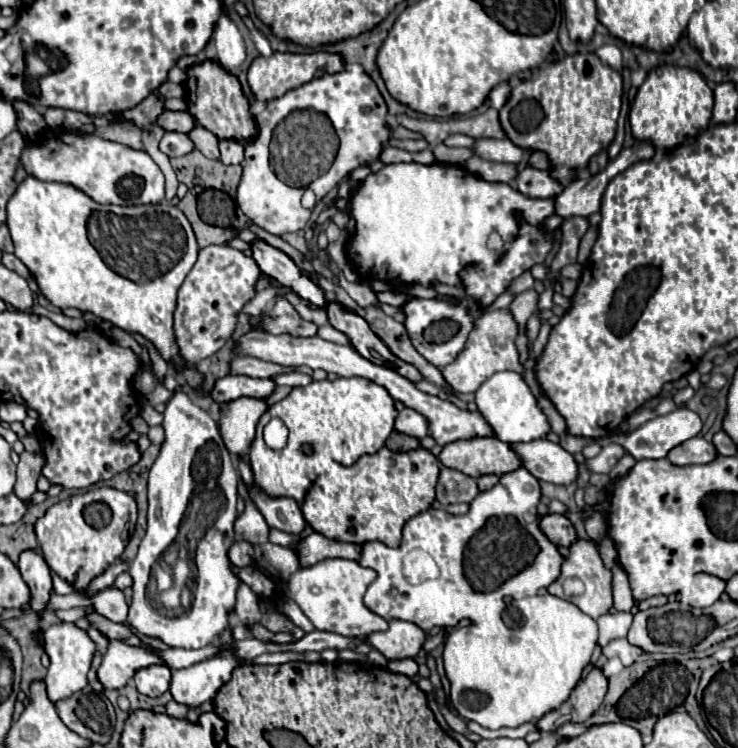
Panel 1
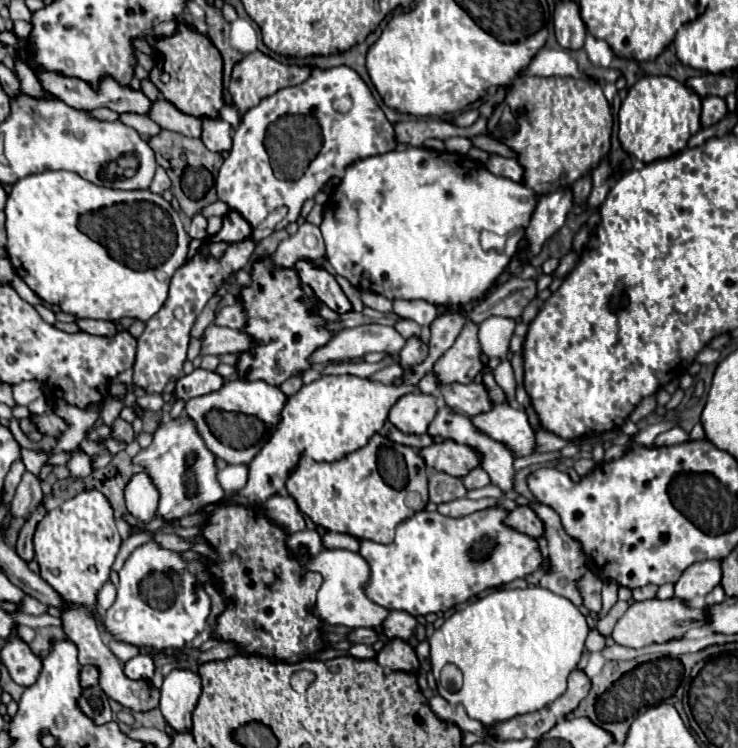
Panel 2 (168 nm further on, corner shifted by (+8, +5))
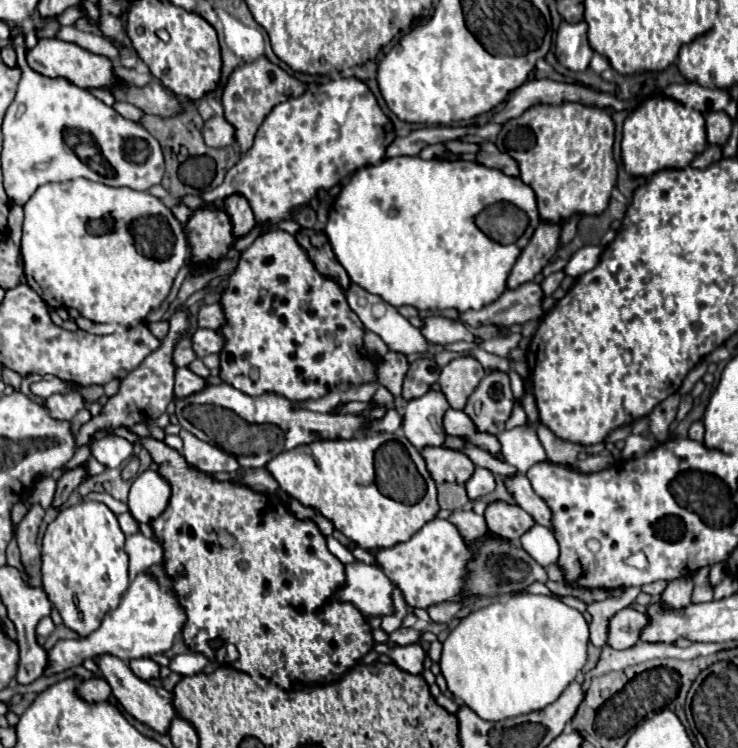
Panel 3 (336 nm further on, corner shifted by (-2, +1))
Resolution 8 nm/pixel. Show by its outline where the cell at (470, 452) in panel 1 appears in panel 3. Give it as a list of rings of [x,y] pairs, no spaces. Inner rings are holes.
[[[424,448],[420,454],[424,456],[428,464],[428,472],[436,484],[442,484],[442,482],[464,484],[474,472],[472,460],[464,456],[460,450]]]

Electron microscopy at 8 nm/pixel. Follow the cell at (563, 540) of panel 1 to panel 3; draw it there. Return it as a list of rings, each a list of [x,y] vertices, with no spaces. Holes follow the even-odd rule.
[[[502,500],[488,504],[484,510],[484,520],[496,536],[508,538],[512,542],[516,542],[534,524],[532,516],[528,516],[520,506]]]

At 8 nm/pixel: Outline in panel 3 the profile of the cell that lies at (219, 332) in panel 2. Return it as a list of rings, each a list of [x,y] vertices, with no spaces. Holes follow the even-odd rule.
[[[198,328],[192,336],[192,350],[198,358],[204,358],[206,354],[218,354],[220,348],[224,346],[224,338],[216,330],[204,330]]]

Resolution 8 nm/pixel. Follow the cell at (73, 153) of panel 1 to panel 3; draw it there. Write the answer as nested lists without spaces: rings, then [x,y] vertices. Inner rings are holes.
[[[16,46],[16,54],[22,68],[22,80],[2,126],[4,190],[12,204],[24,206],[36,188],[46,182],[64,182],[74,178],[88,178],[106,186],[126,186],[132,190],[148,190],[150,186],[160,184],[164,176],[162,150],[158,140],[140,122],[122,118],[114,108],[106,106],[88,90],[82,90],[64,78],[48,78],[32,72],[24,56],[20,56],[20,46]],[[64,130],[80,130],[92,136],[104,160],[102,172],[92,170],[90,164],[84,162],[82,168],[70,168],[74,150],[64,142]],[[16,160],[22,168],[16,168]]]

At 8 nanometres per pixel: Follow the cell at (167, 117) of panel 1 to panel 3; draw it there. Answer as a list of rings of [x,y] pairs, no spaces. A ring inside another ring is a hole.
[[[40,38],[32,50],[26,50],[26,62],[32,70],[36,70],[44,76],[50,76],[50,78],[62,76],[80,88],[108,88],[108,84],[112,84],[112,80],[116,80],[116,76],[112,72],[112,62],[106,56],[92,54],[76,44],[56,40],[56,38],[52,38],[52,40]]]

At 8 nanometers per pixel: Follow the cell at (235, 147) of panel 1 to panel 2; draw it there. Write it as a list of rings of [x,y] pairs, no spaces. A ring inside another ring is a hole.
[[[222,118],[202,120],[202,142],[210,152],[228,152],[232,148],[232,126]]]

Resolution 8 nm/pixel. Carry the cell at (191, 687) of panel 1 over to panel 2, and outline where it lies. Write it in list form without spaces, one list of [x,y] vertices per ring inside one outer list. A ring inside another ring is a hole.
[[[174,668],[164,676],[160,692],[160,710],[166,722],[176,730],[184,732],[192,728],[192,712],[202,692],[202,678],[194,670]]]

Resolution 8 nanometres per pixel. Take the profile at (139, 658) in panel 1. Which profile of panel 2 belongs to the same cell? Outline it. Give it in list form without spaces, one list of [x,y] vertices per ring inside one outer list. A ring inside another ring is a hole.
[[[84,666],[80,672],[80,682],[84,688],[98,684],[98,678],[100,678],[100,670],[96,666]]]

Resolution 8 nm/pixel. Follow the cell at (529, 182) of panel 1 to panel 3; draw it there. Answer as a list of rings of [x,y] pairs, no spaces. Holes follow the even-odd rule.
[[[482,142],[476,152],[476,162],[488,168],[498,168],[508,176],[518,176],[518,164],[506,152],[500,152],[492,142]]]

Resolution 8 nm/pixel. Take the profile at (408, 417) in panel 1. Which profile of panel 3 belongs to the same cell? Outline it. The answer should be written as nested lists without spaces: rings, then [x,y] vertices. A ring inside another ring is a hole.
[[[436,390],[426,392],[416,400],[410,400],[404,412],[404,436],[418,450],[422,450],[424,446],[442,446],[446,440],[442,418],[448,408],[450,406],[446,396]]]

